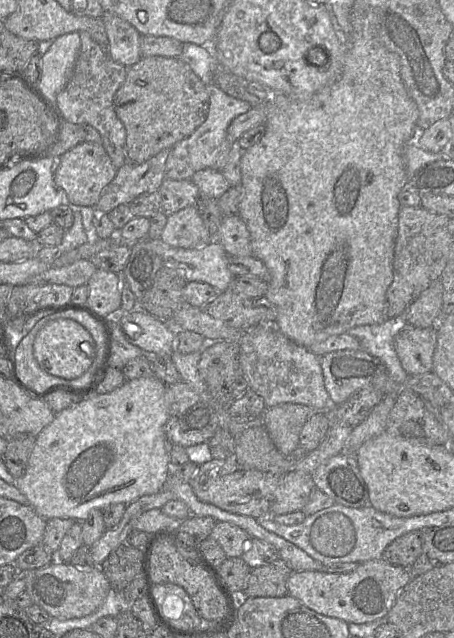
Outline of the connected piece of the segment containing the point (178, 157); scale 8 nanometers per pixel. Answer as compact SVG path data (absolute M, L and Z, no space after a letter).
M214 83L205 86L209 95L207 118L191 135L170 148L165 172L168 179L189 180L197 171L206 168L222 170L228 162L231 149L237 146L237 142L229 140L228 127L237 116L249 111L252 106L247 101L228 95Z

